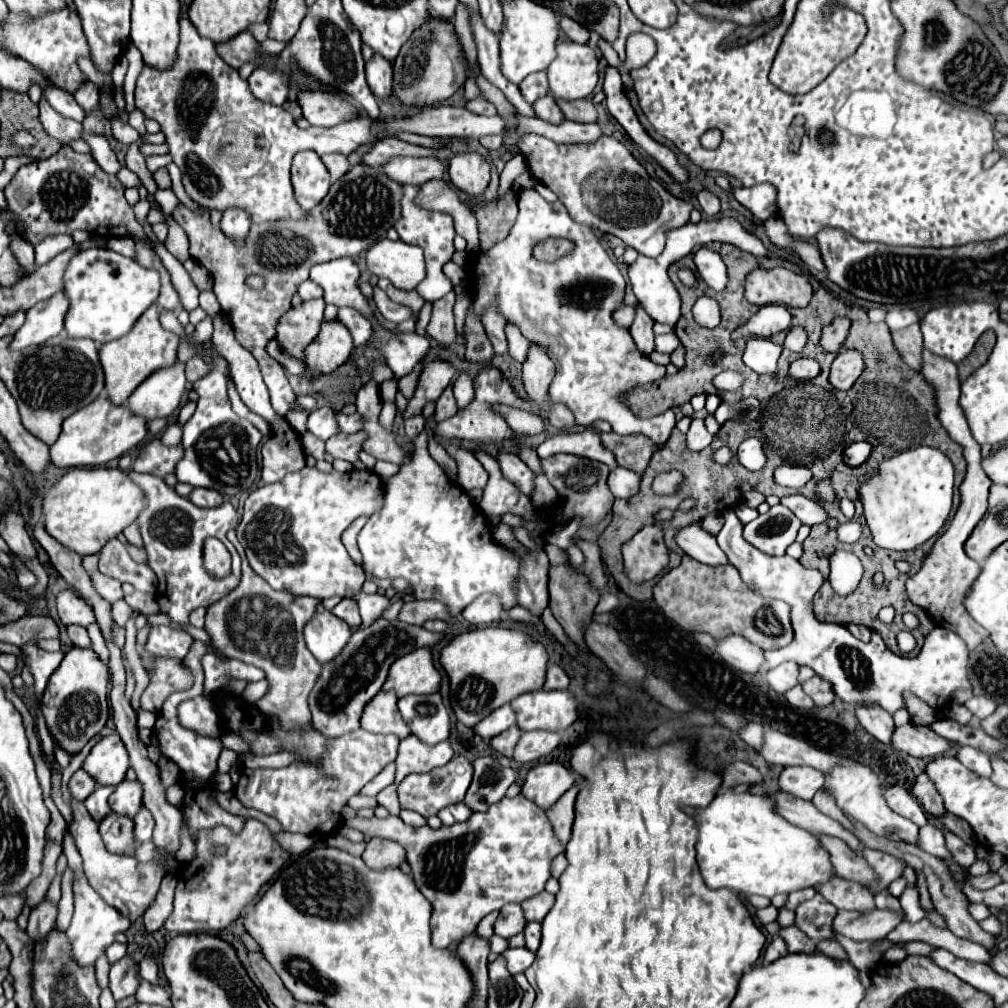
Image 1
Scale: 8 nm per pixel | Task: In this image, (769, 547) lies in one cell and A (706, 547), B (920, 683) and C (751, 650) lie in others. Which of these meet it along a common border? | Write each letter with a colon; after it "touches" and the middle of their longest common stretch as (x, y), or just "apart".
A: apart
B: touches (756, 547)
C: apart

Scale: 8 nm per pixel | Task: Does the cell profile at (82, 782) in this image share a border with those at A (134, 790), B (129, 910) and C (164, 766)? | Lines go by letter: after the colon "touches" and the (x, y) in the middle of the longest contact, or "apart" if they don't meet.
A: apart
B: touches (76, 799)
C: apart

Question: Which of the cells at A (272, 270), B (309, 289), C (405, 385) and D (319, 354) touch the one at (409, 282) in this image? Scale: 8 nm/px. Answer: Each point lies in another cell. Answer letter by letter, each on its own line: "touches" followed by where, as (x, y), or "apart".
A: touches (374, 244)
B: apart
C: apart
D: apart

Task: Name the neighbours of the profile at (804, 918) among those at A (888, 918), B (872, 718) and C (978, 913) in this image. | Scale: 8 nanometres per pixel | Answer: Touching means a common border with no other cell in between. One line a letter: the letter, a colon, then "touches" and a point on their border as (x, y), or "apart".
A: touches (832, 921)
B: apart
C: apart

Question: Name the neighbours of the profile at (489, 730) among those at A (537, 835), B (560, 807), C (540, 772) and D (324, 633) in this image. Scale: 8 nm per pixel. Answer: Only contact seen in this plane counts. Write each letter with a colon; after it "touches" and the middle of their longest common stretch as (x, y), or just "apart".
A: apart
B: apart
C: apart
D: apart

